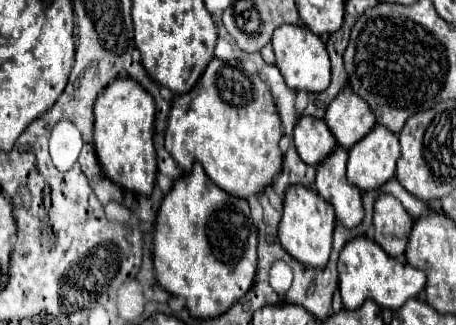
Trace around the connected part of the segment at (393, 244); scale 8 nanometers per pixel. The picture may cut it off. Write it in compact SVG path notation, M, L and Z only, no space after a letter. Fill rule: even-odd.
M381 194L377 198L373 226L375 226L375 242L387 254L401 256L405 252L409 232L413 226L413 218L407 214L403 204L395 196ZM407 226L409 226L409 230L407 230Z

